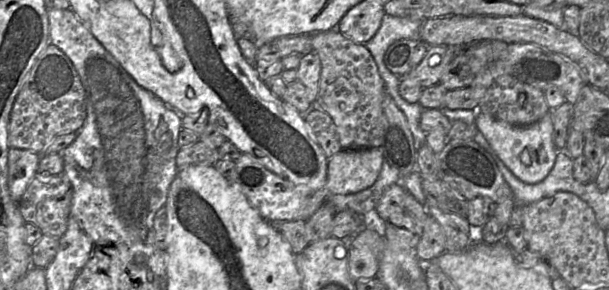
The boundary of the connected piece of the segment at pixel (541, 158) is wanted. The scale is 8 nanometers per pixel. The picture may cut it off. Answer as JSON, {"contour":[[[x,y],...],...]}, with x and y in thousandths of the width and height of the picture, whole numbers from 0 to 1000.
{"contour":[[[783,379],[778,421],[833,579],[856,624],[878,634],[890,624],[910,572],[916,517],[910,503],[905,383],[867,434],[842,434]]]}

